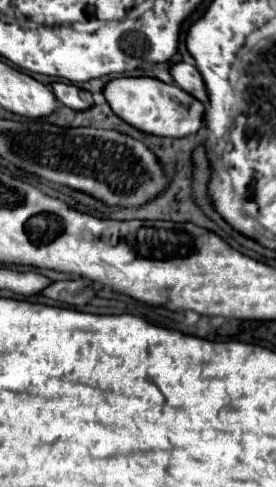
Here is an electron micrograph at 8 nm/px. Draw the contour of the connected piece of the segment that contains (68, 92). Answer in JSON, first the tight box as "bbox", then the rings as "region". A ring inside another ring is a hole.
{"bbox":[52,83,94,111],"region":[[[54,83],[52,85],[52,91],[54,91],[56,99],[60,103],[64,103],[66,107],[70,107],[70,109],[86,111],[86,109],[94,107],[92,95],[88,91],[84,91],[84,89],[78,89],[76,85],[70,85],[70,83]]]}

